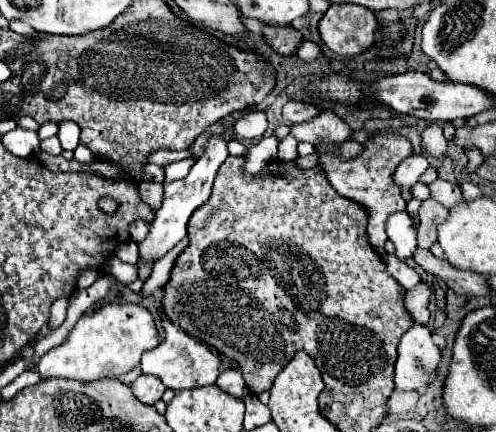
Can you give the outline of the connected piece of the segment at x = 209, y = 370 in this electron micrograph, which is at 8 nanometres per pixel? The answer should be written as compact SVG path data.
M161 314L161 318L163 318L163 328L165 328L165 338L159 346L155 346L153 350L147 350L143 354L143 358L139 362L141 372L157 376L171 390L185 390L185 388L215 384L215 380L219 376L219 366L221 366L219 356L211 354L211 350L207 352L207 346L201 346L201 342L197 342L195 338L191 338L189 334L179 330L163 314Z

